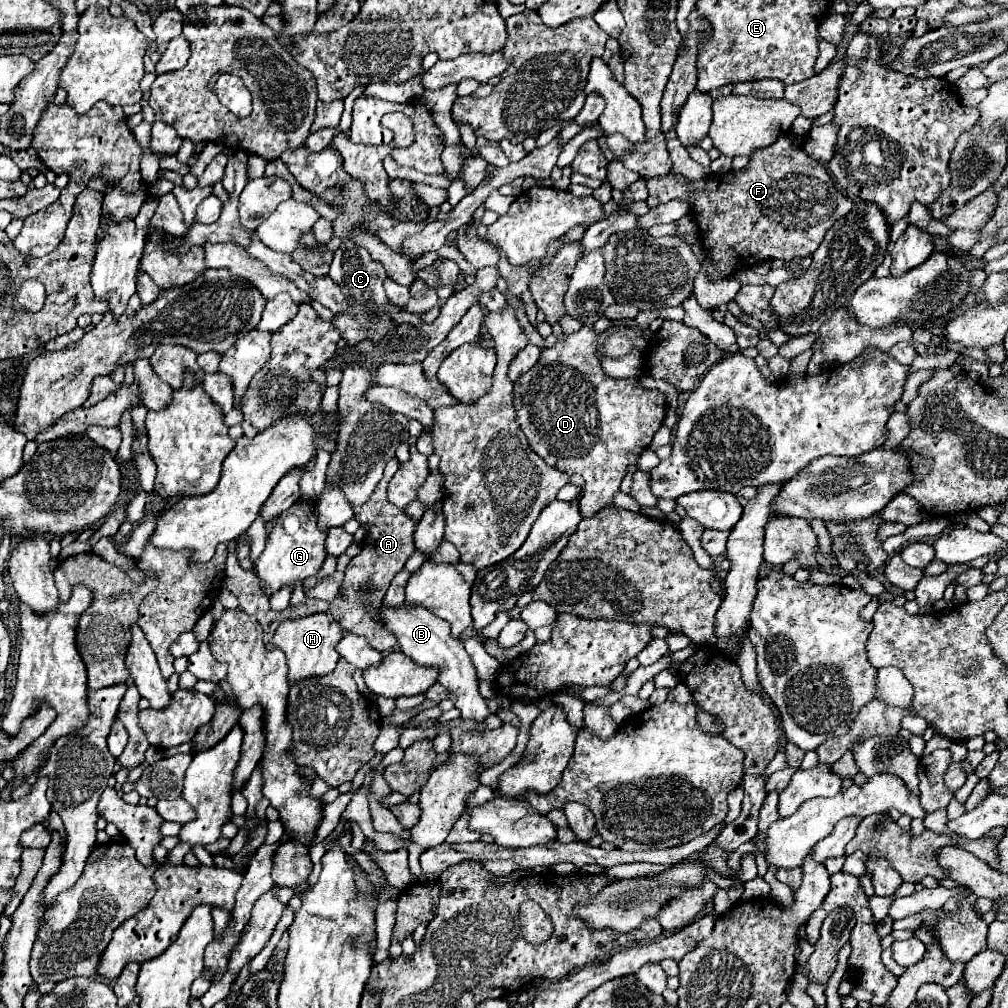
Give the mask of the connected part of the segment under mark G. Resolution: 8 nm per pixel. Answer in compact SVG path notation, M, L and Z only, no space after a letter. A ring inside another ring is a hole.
M296 503L276 519L274 531L266 539L266 549L256 561L256 575L264 585L264 593L270 597L270 607L274 611L284 610L289 606L290 598L296 583L304 583L320 571L324 555L324 535L316 527L316 507L308 503ZM290 585L290 586L284 586ZM276 591L278 591L276 593Z

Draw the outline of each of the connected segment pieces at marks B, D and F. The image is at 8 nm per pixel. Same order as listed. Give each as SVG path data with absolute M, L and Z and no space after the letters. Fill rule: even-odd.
M382 605L380 619L396 635L400 651L404 655L408 655L418 665L438 669L438 683L448 689L448 695L454 701L454 707L462 713L460 715L462 719L472 719L480 725L488 719L488 715L490 715L488 699L484 699L480 695L480 687L478 687L480 679L478 679L476 667L474 667L472 659L468 657L462 639L450 637L448 623L444 623L442 619L436 619L436 615L424 611L424 607L406 607L406 605L402 605L398 609L388 609Z
M584 325L578 333L564 335L554 347L542 349L538 363L514 383L516 421L528 437L532 451L554 469L560 469L568 475L580 475L586 481L586 499L580 500L579 504L582 518L592 517L603 507L610 507L614 503L614 495L620 491L620 483L628 473L628 467L638 463L644 447L648 447L666 415L666 401L662 397L660 405L658 391L640 389L636 379L614 379L602 371L596 357L596 337L598 335L590 325Z
M784 135L772 143L772 147L766 147L764 151L756 151L756 155L750 155L750 163L740 171L728 171L724 175L712 175L706 181L688 181L680 175L668 175L668 177L652 177L646 181L648 187L648 205L656 207L658 203L668 203L672 199L688 199L692 203L692 213L700 229L704 251L710 259L718 263L718 273L710 279L722 279L729 277L737 269L754 267L758 263L770 261L770 259L782 259L782 261L794 261L798 257L810 257L816 247L822 243L826 231L832 227L834 221L842 219L850 209L852 201L846 199L832 183L826 165L810 157L804 149L792 145L792 137Z

